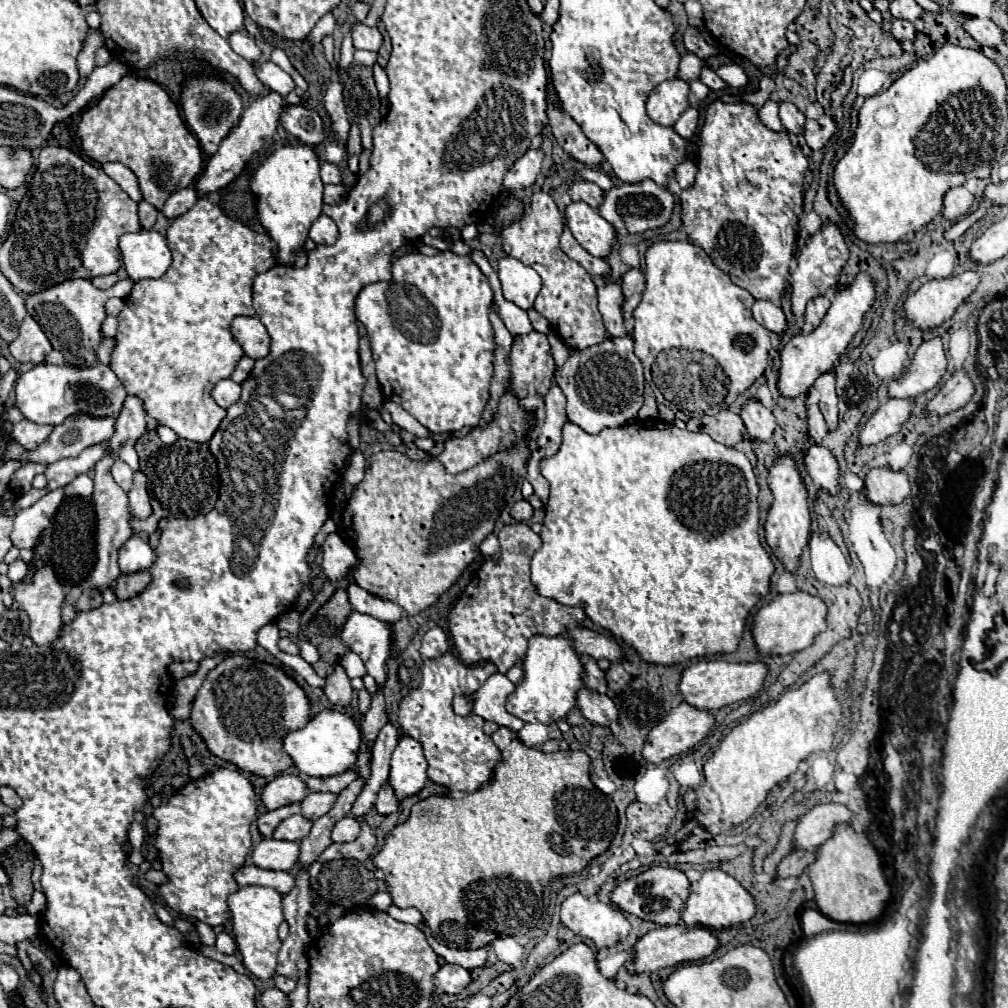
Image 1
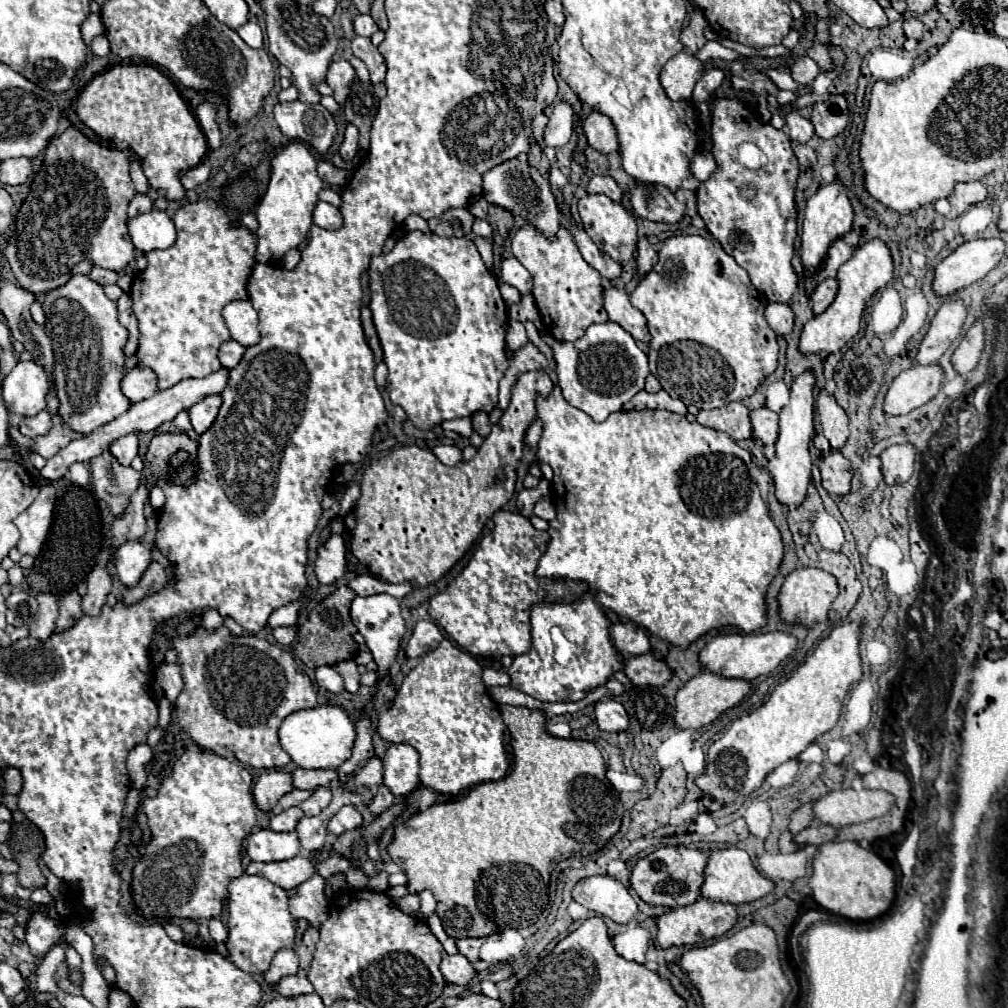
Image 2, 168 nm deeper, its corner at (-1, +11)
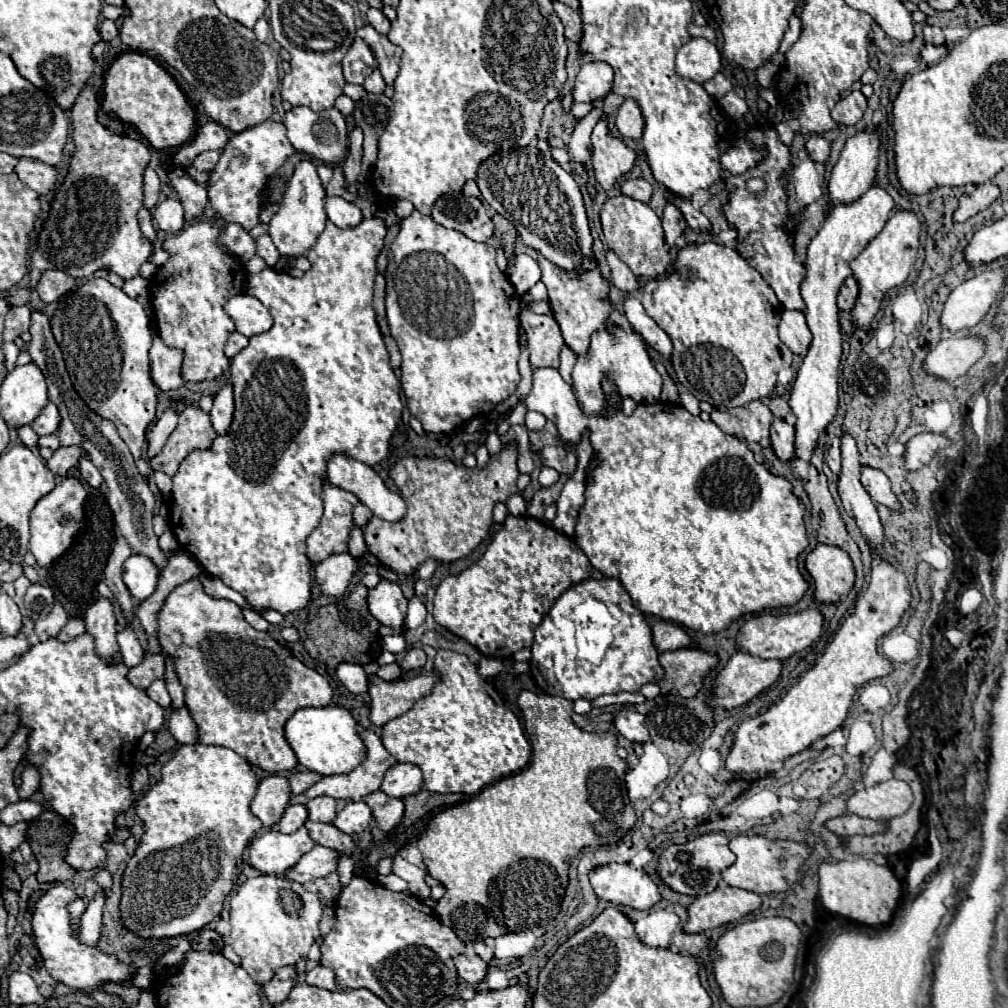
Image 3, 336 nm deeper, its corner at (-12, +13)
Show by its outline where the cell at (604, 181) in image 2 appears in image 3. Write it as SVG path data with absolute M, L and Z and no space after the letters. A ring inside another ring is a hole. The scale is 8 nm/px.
M626 179L620 183L620 191L622 191L622 195L628 195L642 203L648 203L648 199L652 195L652 187L644 179Z

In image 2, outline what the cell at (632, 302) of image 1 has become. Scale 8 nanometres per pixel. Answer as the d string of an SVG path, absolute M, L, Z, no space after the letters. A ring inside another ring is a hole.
M641 237L639 239L639 249L637 249L637 271L643 277L645 273L649 273L655 267L657 261L657 251L653 249L649 237Z

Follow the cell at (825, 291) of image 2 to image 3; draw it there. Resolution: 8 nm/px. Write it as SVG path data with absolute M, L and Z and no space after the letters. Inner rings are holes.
M848 277L844 279L842 287L840 287L840 293L838 293L838 309L840 311L850 311L854 301L858 297L858 285L854 285L854 277Z

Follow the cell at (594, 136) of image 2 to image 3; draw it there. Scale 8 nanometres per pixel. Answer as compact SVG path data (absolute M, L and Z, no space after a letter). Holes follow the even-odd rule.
M626 99L618 107L618 111L616 111L616 129L626 139L638 141L642 137L644 121L642 121L642 113L640 113L640 107L636 105L636 101Z

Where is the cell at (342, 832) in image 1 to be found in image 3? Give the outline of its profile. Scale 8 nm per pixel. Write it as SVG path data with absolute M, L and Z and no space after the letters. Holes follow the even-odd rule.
M354 801L338 811L334 827L338 827L342 833L352 835L352 833L362 833L370 821L372 821L370 807L364 801Z

